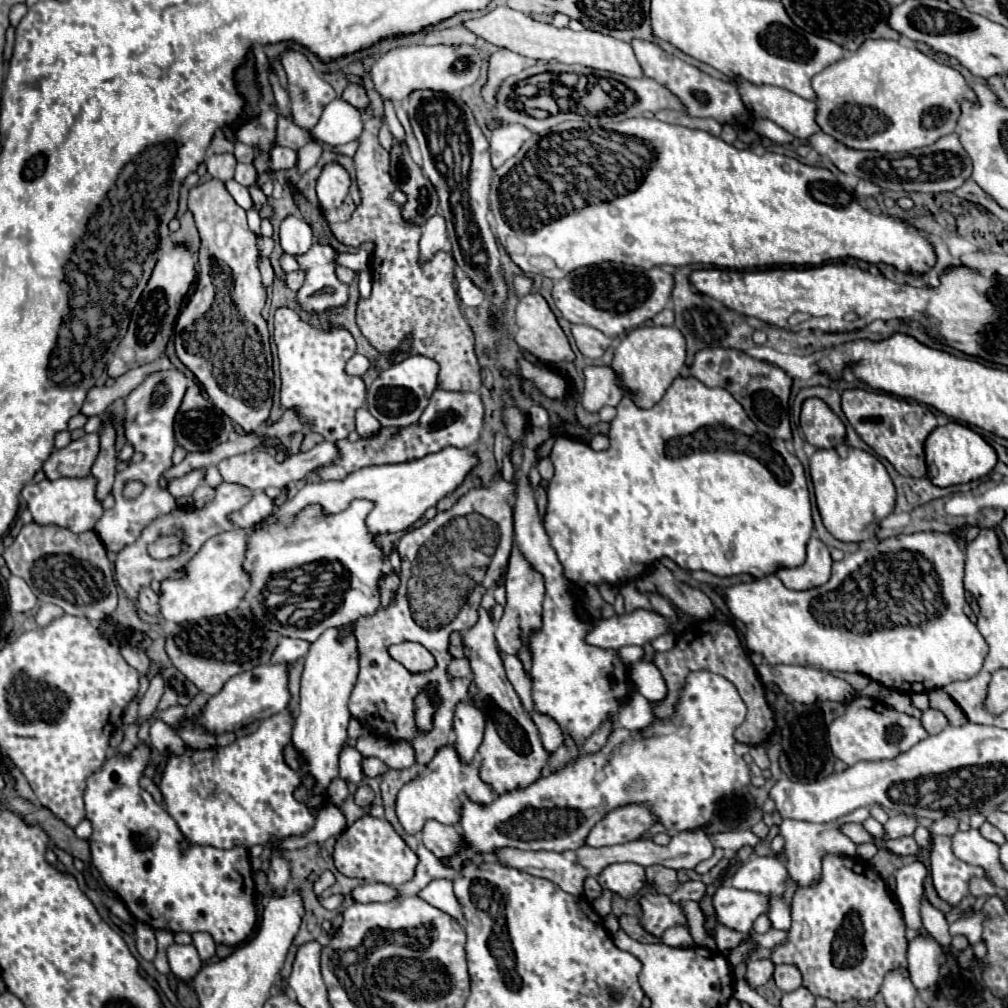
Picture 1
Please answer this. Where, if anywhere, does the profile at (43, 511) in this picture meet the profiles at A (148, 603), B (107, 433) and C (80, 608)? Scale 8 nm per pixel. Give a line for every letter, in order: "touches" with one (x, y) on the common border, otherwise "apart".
A: apart
B: touches (94, 488)
C: touches (60, 526)

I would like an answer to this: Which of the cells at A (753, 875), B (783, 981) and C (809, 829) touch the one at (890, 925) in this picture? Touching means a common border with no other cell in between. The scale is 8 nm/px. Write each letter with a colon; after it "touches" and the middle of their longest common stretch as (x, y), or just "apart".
A: touches (791, 917)
B: touches (795, 968)
C: touches (821, 866)

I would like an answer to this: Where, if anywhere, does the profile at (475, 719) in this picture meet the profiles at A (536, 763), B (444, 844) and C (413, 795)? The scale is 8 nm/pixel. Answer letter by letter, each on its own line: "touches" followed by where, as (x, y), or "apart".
A: touches (484, 726)
B: apart
C: touches (459, 755)

